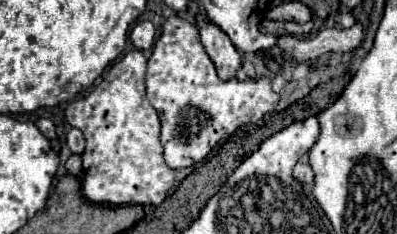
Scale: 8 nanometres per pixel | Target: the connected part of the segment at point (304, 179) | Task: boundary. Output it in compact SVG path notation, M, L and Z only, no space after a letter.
M296 163L294 167L294 179L300 183L312 183L314 181L314 171L308 163Z

